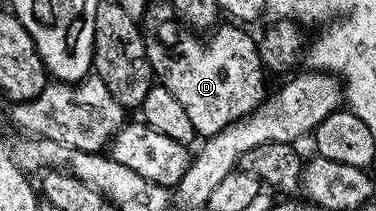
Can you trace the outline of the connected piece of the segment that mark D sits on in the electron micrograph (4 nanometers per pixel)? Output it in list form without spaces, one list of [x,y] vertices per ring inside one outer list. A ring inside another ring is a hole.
[[[149,17],[142,22],[141,28],[151,72],[163,76],[160,77],[161,84],[177,95],[200,138],[211,137],[264,103],[269,93],[268,74],[256,38],[251,38],[243,30],[246,28],[235,23],[223,23],[208,36],[212,37],[207,42],[203,42],[199,38],[202,36],[196,35],[178,20]]]

